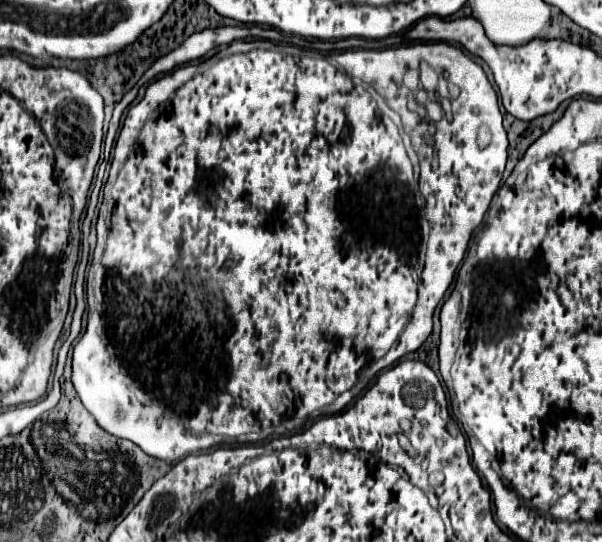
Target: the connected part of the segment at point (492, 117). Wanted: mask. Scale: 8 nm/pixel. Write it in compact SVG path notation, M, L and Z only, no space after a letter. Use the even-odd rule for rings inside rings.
M234 41L221 49L221 55L217 53L203 63L179 67L153 81L147 87L143 101L127 113L131 119L125 119L123 123L119 145L123 145L123 151L129 151L129 155L121 169L113 169L111 163L109 179L103 187L103 204L96 223L97 244L87 273L87 283L91 287L91 291L87 291L89 315L85 333L73 348L71 383L83 407L95 417L103 431L133 441L147 455L163 461L177 461L220 443L255 443L269 439L270 435L287 435L303 429L311 419L319 417L319 413L331 413L319 409L333 403L357 383L361 393L379 371L375 365L377 361L383 359L389 367L403 355L417 351L433 331L433 311L453 283L471 233L481 225L506 167L507 132L503 129L497 93L487 81L481 65L467 57L459 47L447 43L415 43L381 50L358 49L321 55L293 45L273 47L265 41L255 43L253 49L247 51L247 41ZM436 69L445 69L449 81L455 83L461 93L453 101L453 117L439 121L437 131L431 135L427 131L427 121L419 119L411 107L412 98L423 98L423 91L432 91L438 80ZM483 123L491 127L493 139L489 147L479 149L475 137Z

